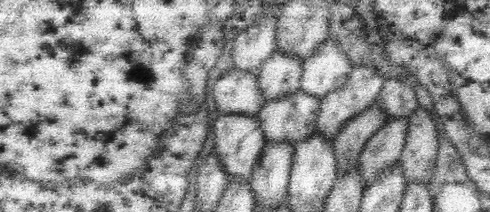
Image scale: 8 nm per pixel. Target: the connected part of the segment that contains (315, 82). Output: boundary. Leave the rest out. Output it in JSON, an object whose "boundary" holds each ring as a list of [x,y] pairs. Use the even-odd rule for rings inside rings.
{"boundary":[[[327,39],[318,47],[316,54],[302,65],[300,90],[320,103],[328,93],[342,90],[351,70],[345,52]]]}

